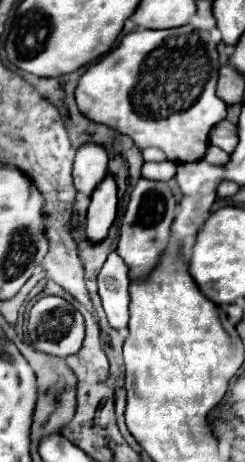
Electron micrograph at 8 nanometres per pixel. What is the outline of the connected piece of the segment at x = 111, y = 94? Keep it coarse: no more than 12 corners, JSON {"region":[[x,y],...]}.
{"region":[[134,30],[82,74],[88,120],[206,154],[226,118],[216,42]]}

